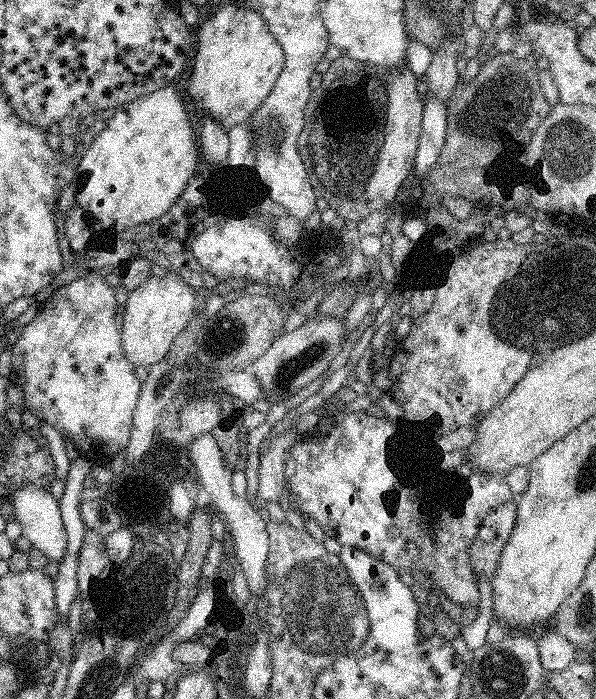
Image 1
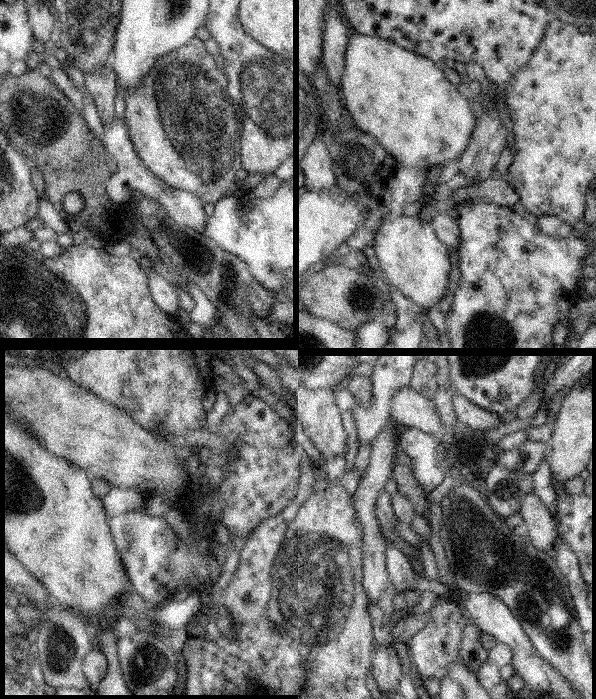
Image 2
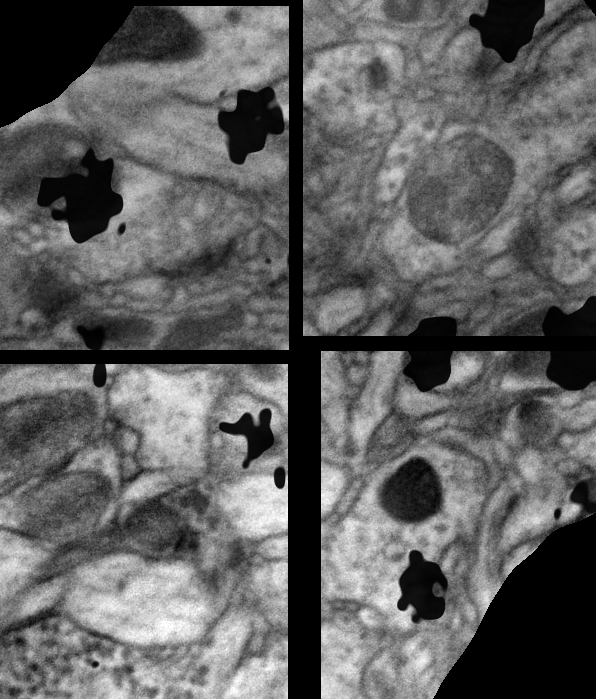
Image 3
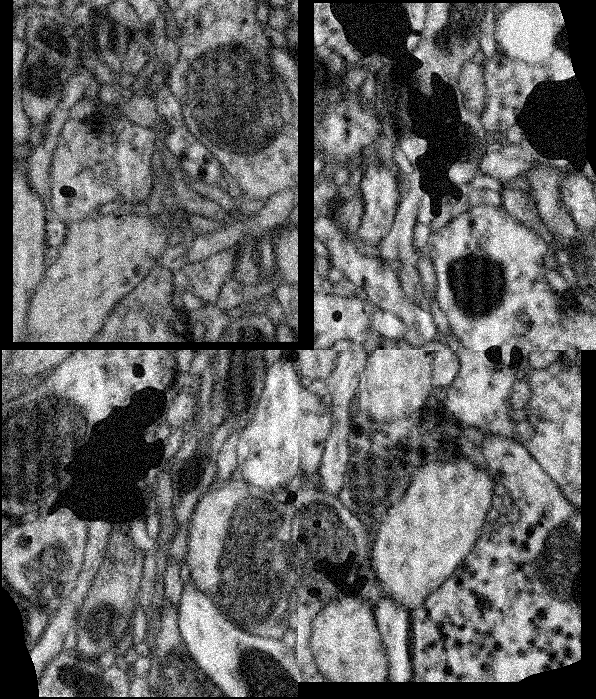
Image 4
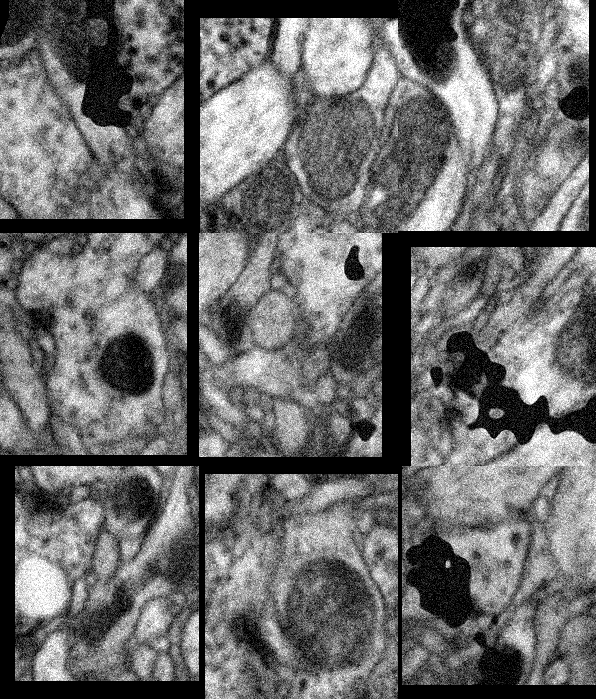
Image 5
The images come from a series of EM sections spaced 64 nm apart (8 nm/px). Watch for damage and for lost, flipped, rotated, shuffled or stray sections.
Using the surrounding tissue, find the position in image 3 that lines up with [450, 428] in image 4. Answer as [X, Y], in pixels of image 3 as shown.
[231, 576]

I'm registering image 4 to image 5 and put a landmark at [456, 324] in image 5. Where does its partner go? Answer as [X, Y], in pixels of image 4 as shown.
[186, 422]

